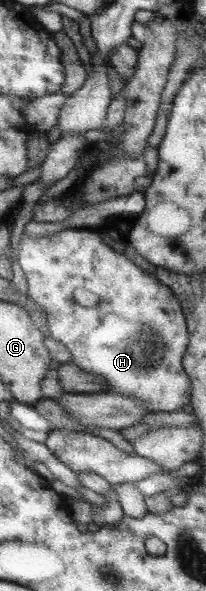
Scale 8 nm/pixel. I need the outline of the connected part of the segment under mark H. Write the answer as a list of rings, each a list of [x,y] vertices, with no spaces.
[[[75,228],[61,229],[48,236],[24,237],[18,243],[18,264],[26,276],[28,285],[27,296],[37,305],[40,305],[47,314],[50,337],[61,342],[69,353],[69,363],[85,370],[86,372],[97,374],[105,382],[105,390],[109,393],[127,394],[136,397],[141,405],[145,406],[147,412],[162,411],[172,412],[180,409],[184,404],[189,404],[190,400],[190,381],[182,368],[182,356],[186,351],[189,334],[183,312],[179,302],[174,297],[168,286],[162,285],[153,275],[146,274],[137,266],[134,266],[123,253],[117,254],[102,242],[100,234],[93,233],[91,229]]]

